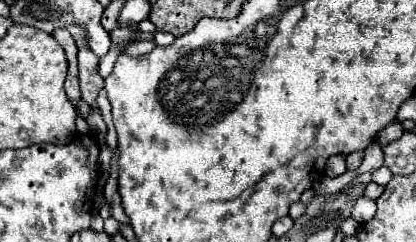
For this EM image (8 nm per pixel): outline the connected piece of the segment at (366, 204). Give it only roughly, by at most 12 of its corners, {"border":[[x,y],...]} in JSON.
{"border":[[361,196],[351,216],[360,224],[371,220],[376,202]]}

